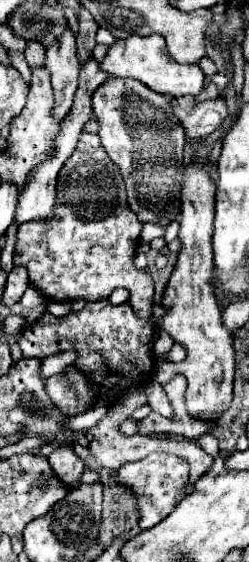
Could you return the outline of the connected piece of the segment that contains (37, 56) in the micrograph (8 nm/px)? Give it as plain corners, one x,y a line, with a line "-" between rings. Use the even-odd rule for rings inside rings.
30,42
26,46
26,62
30,68
36,68
36,66
44,66
44,58
46,58
46,50
42,44
38,42

